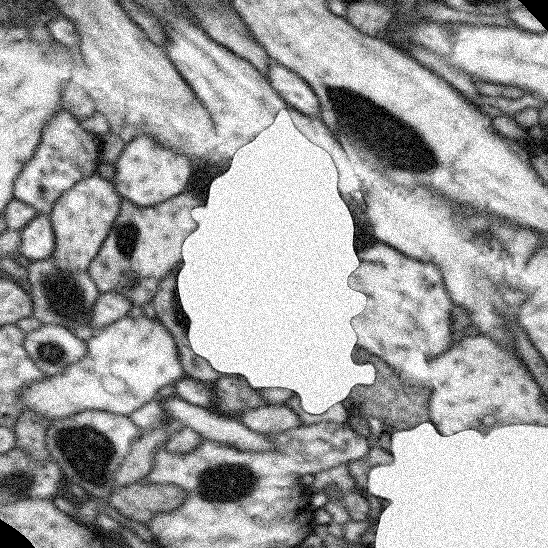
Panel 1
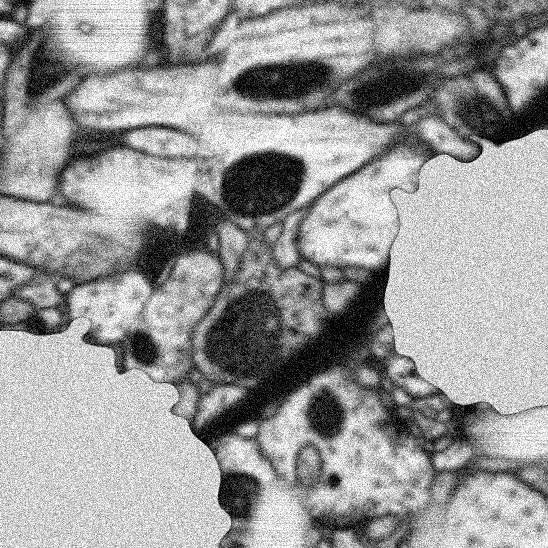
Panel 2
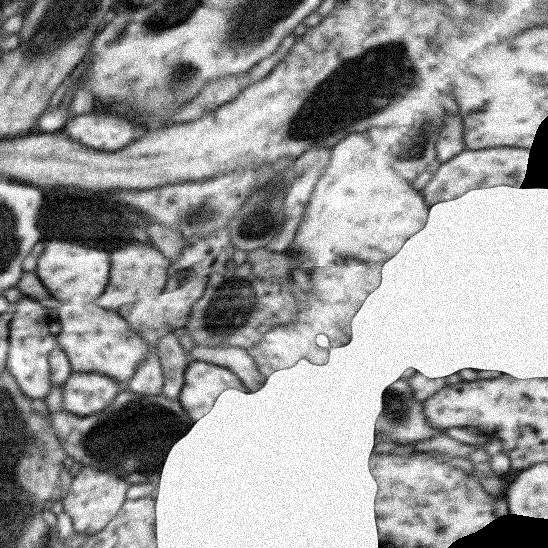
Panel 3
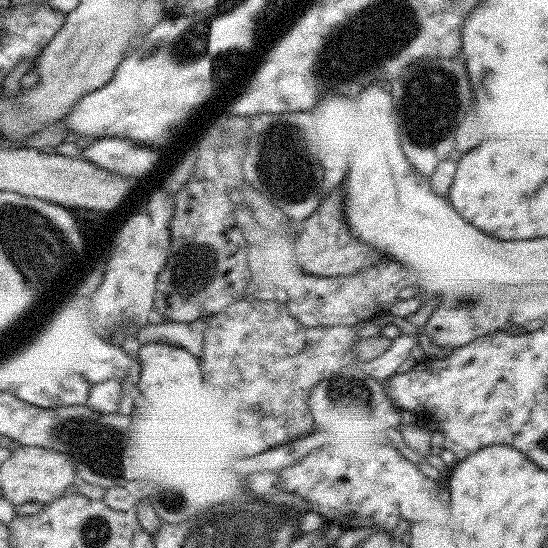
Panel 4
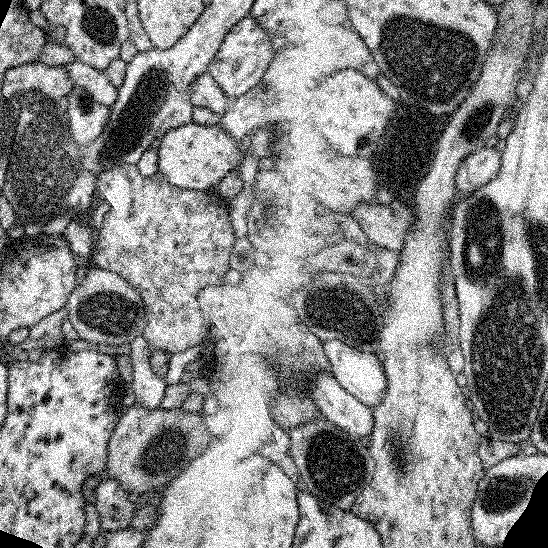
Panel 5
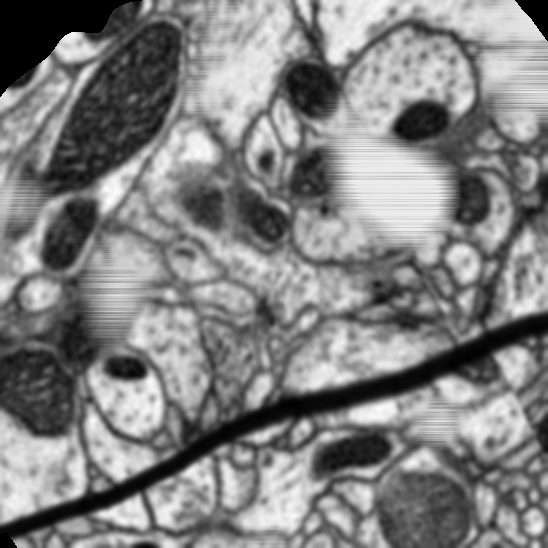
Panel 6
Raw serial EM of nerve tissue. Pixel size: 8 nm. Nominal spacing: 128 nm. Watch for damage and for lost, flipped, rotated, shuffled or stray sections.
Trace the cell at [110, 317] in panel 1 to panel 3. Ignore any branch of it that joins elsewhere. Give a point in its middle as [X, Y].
[175, 360]

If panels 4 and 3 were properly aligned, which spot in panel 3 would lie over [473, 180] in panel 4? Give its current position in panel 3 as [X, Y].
[445, 183]

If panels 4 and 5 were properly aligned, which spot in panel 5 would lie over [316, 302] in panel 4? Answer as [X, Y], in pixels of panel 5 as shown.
[215, 308]

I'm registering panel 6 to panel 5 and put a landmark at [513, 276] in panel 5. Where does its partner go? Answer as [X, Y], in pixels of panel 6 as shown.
[73, 164]

